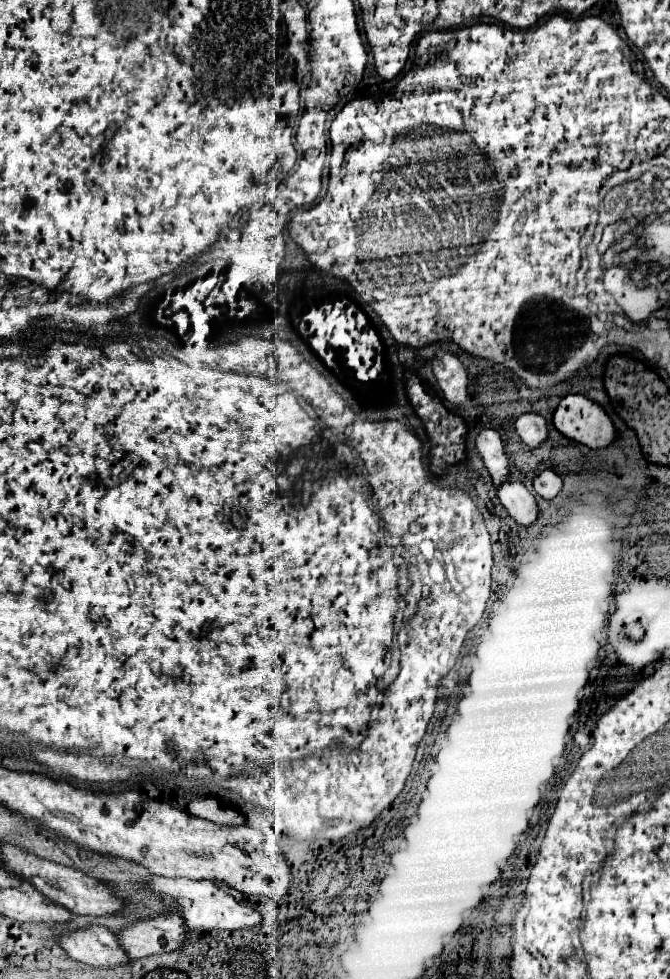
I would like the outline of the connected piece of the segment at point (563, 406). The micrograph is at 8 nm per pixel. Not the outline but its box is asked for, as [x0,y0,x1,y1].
[553,393,615,449]

